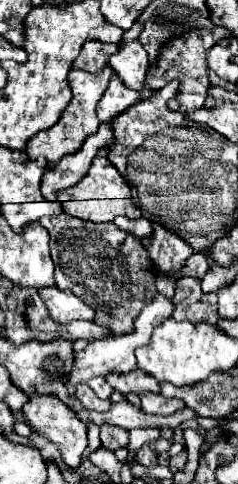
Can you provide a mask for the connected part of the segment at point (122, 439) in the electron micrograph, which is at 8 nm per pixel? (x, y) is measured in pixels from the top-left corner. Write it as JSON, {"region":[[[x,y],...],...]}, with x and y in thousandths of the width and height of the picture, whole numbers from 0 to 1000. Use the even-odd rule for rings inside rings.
{"region":[[[466,876],[424,880],[424,921],[433,926],[492,930],[492,926],[525,926],[534,913],[542,913],[542,888],[517,888]]]}

